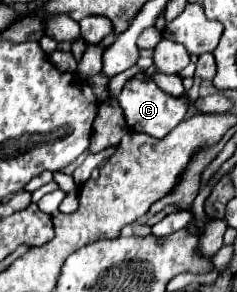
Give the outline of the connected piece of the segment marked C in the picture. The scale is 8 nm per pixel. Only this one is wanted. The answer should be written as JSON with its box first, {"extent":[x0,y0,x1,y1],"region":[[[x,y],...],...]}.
{"extent":[118,79,190,139],"region":[[[130,79],[130,81],[124,83],[122,93],[118,95],[118,105],[122,107],[126,125],[132,131],[140,131],[140,133],[146,133],[150,137],[162,139],[176,125],[180,125],[184,121],[184,115],[186,115],[186,111],[190,107],[190,97],[188,97],[188,93],[182,93],[180,97],[174,97],[174,95],[162,91],[152,79],[146,79],[146,81]]]}

